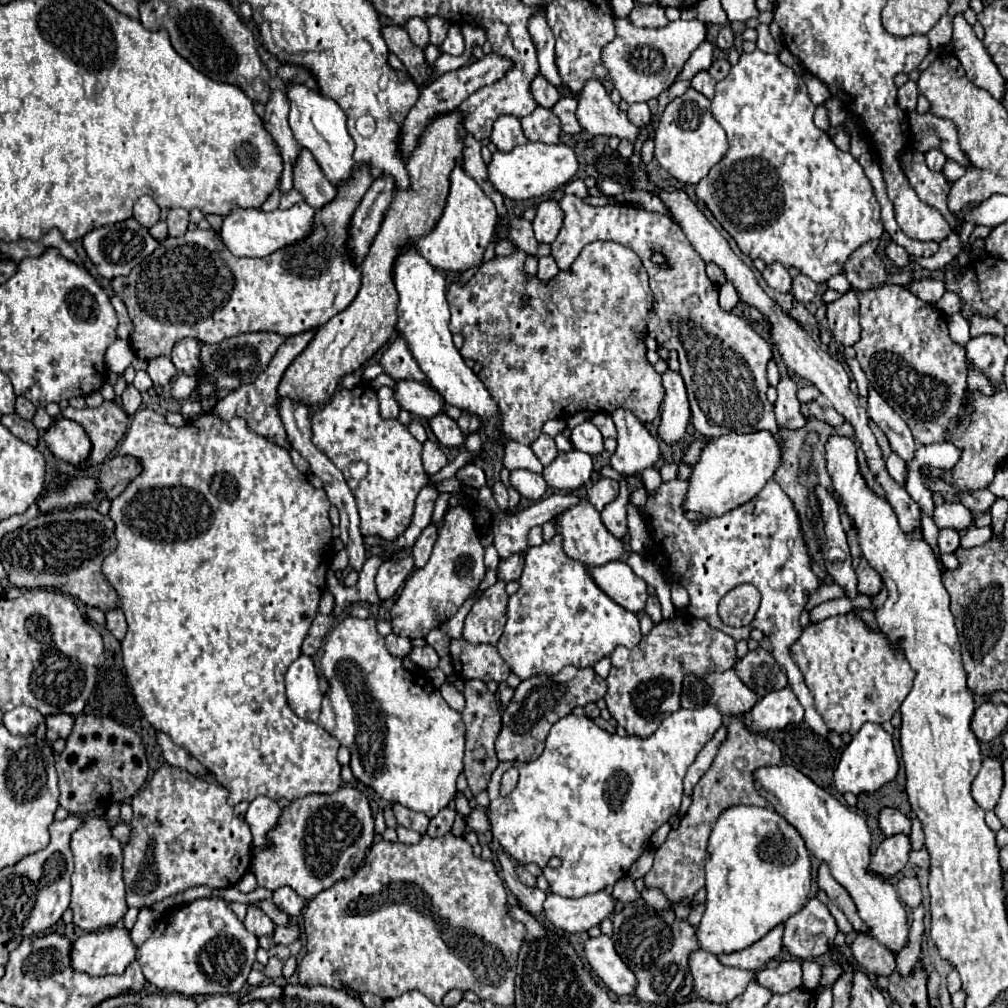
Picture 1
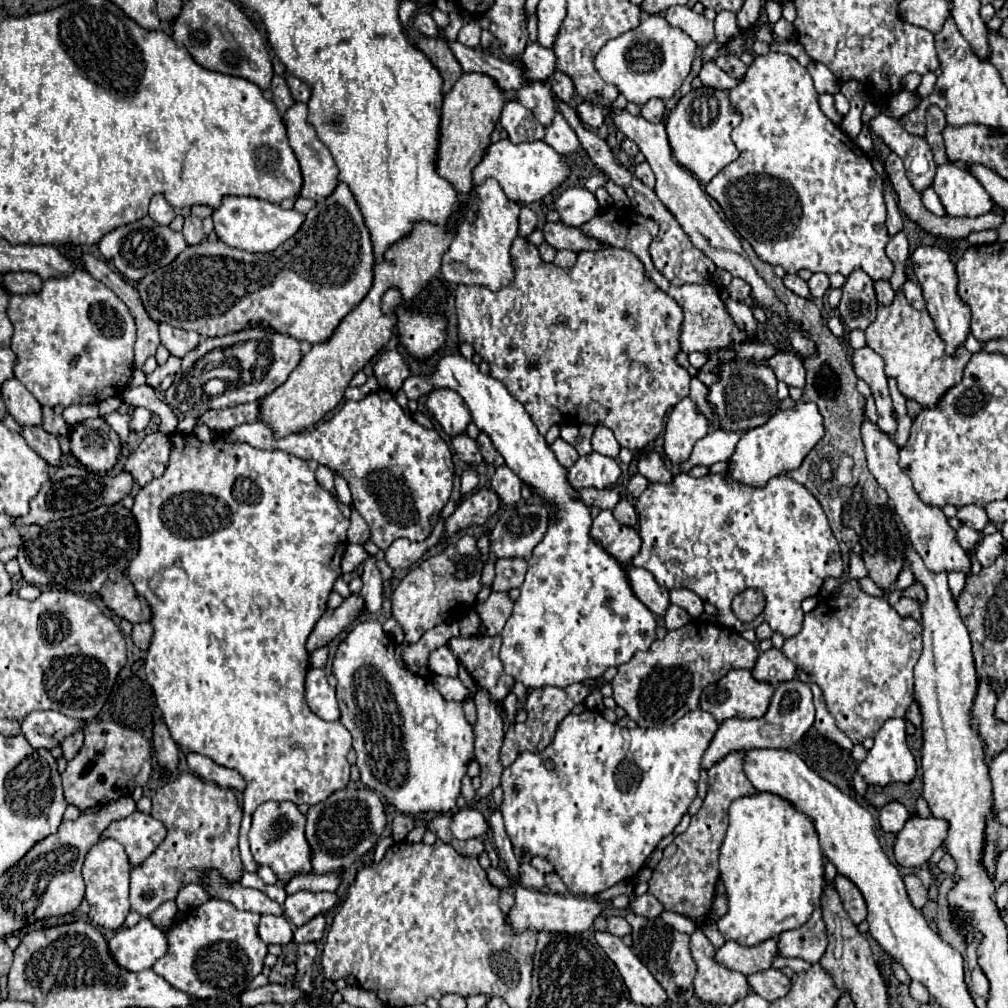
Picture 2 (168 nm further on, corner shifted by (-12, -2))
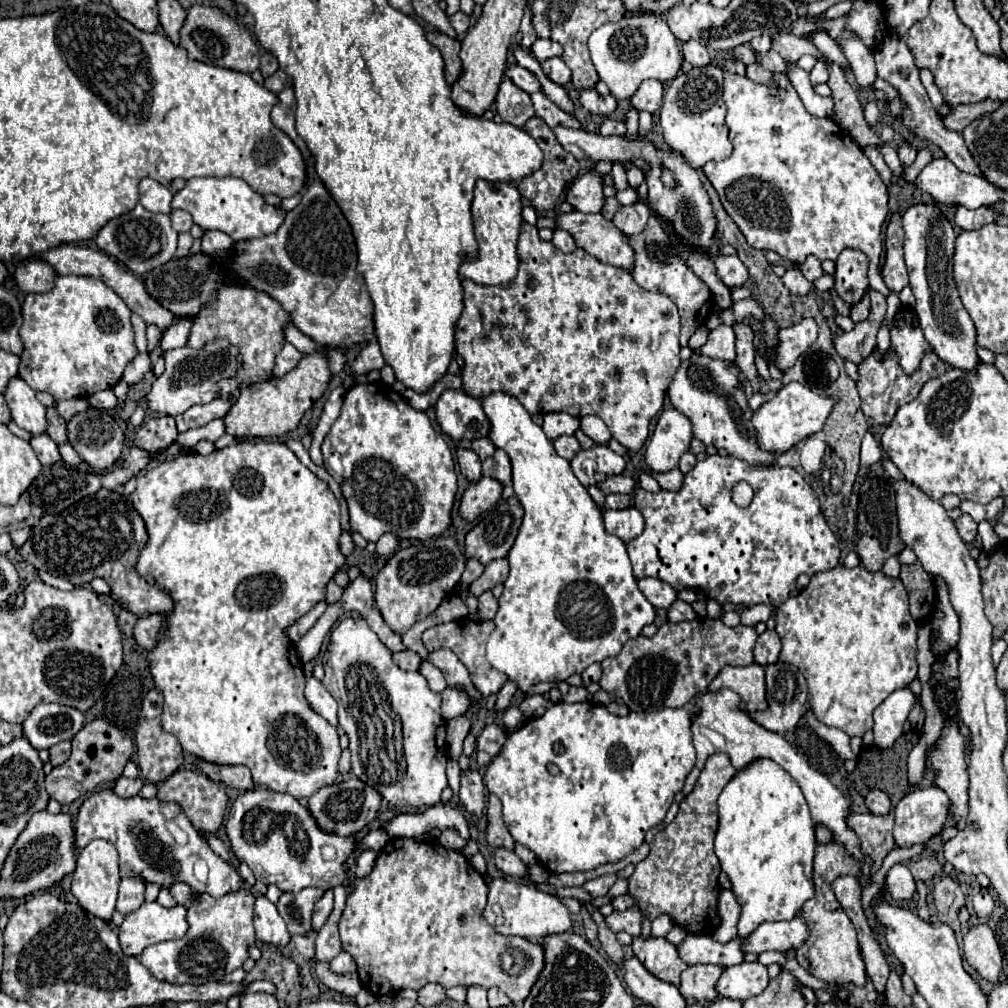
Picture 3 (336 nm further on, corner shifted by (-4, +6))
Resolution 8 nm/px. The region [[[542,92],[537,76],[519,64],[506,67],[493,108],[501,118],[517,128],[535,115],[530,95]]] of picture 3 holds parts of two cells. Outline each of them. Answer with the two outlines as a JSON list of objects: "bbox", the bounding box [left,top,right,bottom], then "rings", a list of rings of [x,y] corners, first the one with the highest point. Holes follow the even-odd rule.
[{"bbox":[504,63,542,94],"rings":[[[517,63],[506,67],[504,77],[510,78],[518,88],[521,88],[521,91],[525,91],[527,94],[542,92],[542,86],[537,76]]]},{"bbox":[493,77,535,128],"rings":[[[504,77],[499,85],[493,108],[505,122],[513,124],[517,128],[522,128],[525,122],[535,115],[530,94],[521,91],[521,88],[518,88],[507,77]]]}]

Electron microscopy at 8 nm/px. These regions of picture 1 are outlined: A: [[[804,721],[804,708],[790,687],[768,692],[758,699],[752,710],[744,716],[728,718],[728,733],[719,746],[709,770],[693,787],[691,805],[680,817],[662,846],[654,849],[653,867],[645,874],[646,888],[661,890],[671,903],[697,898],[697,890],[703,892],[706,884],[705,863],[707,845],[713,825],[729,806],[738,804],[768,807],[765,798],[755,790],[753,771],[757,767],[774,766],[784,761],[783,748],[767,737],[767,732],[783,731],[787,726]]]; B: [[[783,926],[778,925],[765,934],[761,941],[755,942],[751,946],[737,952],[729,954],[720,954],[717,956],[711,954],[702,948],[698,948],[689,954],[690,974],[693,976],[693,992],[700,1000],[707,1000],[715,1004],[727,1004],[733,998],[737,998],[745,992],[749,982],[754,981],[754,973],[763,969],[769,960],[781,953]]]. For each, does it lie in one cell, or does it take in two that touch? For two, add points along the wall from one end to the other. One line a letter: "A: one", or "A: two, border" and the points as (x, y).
A: two, border (742, 716), (742, 723), (749, 730), (765, 735)
B: two, border (717, 956), (725, 965), (751, 969), (754, 972)

